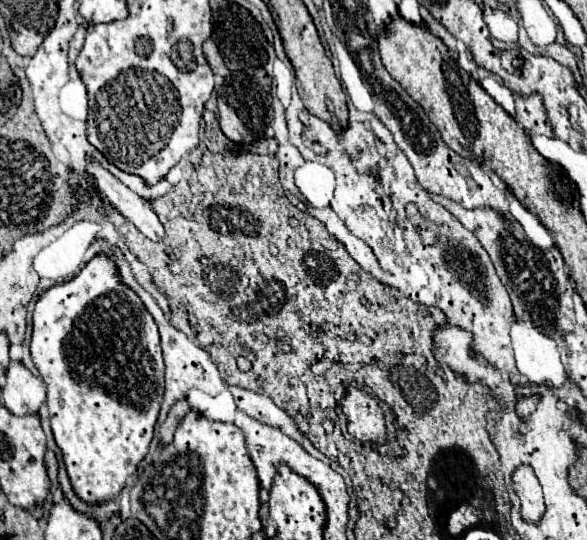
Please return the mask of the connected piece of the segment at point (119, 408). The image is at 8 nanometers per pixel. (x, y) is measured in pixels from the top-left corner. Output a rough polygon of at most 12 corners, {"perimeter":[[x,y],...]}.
{"perimeter":[[97,253],[45,289],[31,357],[87,503],[145,457],[159,331]]}

